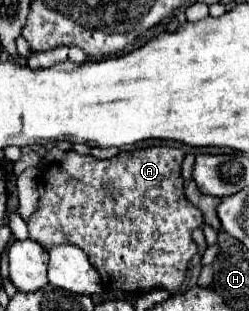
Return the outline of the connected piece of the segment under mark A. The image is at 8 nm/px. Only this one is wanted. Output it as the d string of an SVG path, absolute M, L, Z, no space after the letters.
M167 146L119 152L111 160L97 160L91 154L81 156L69 150L61 162L49 166L37 178L39 208L27 222L29 238L45 248L51 248L53 244L79 246L99 272L103 286L109 290L145 294L163 288L169 294L175 294L185 280L189 260L199 250L191 238L191 232L203 224L201 210L183 198L183 156L185 154L179 148Z

